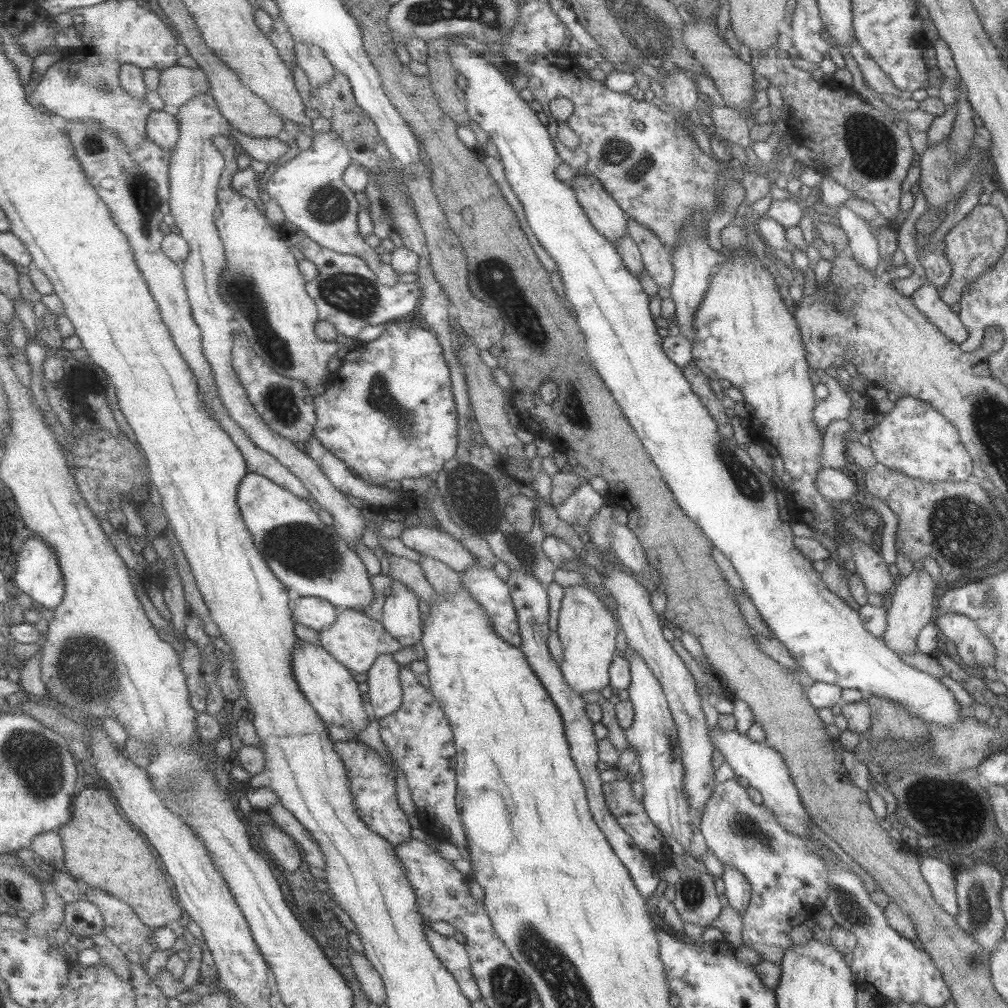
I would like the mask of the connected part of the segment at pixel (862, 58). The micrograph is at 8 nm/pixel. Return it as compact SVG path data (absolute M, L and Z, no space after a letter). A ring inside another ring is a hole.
M856 38L851 42L851 53L870 89L876 93L893 94L899 98L909 96L894 86L888 76L885 76L885 73L878 67L878 64L868 55L868 52L857 42Z

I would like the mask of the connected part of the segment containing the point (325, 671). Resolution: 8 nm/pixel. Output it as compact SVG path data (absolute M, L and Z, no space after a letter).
M304 638L298 640L294 651L296 679L300 681L300 687L320 716L332 724L351 728L358 737L354 740L360 740L360 734L372 724L375 716L372 708L364 704L364 692L360 688L360 682L356 680L356 674L339 662L326 647L316 646L314 642L308 642Z

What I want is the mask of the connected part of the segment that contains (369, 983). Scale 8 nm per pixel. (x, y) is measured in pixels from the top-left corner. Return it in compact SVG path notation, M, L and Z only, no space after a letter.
M350 949L350 956L352 956L354 968L358 972L358 976L368 997L378 1005L387 1004L389 1000L387 984L382 973L372 964L367 953L362 954L354 949Z

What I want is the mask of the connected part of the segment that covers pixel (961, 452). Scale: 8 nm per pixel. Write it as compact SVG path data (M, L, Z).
M902 396L894 408L882 413L878 425L868 433L871 449L880 464L912 478L930 482L956 482L973 479L972 458L964 446L957 428L931 404L914 396Z

